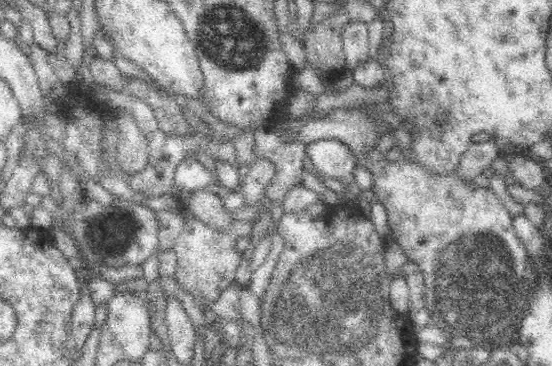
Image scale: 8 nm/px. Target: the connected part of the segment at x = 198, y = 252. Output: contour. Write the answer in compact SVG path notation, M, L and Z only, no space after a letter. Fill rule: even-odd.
M194 217L183 222L182 230L173 246L176 255L173 278L185 294L194 298L203 312L211 310L209 306L220 298L224 290L234 284L236 268L242 259L242 252L236 249L236 243L244 240L242 238L246 236L252 236L254 229L253 220L235 219L228 230L217 230ZM203 302L207 302L208 305Z

